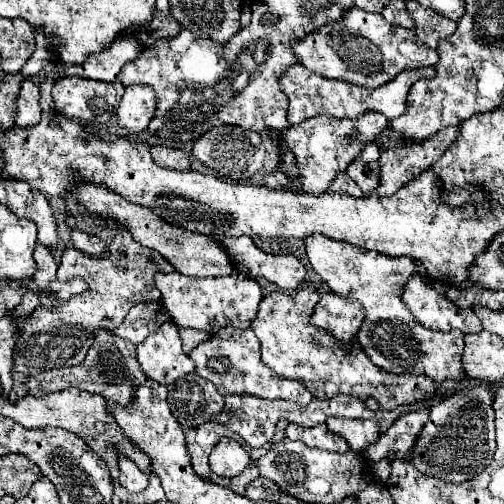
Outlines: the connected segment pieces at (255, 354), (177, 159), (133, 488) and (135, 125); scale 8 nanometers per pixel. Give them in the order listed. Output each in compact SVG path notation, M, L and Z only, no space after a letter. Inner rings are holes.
M224 327L216 335L202 341L198 347L194 347L190 351L190 359L196 365L196 373L202 375L204 379L210 379L222 395L252 393L266 399L288 399L300 405L308 405L312 401L312 393L306 391L306 385L298 383L296 379L278 377L274 375L274 371L266 367L266 363L262 363L258 339L252 333L252 329Z
M154 145L152 147L152 159L156 165L166 167L166 169L178 169L178 171L190 171L190 159L174 147L164 147L164 145Z
M120 457L120 485L130 493L140 493L148 487L148 479L130 459Z
M130 85L126 87L118 105L118 123L130 133L140 133L148 127L154 117L156 97L150 85Z

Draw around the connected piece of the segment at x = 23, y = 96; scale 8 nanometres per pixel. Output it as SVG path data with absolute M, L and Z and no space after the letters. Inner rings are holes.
M24 79L20 85L20 93L16 97L16 113L14 121L18 127L30 127L40 121L42 109L40 109L40 89L34 81Z

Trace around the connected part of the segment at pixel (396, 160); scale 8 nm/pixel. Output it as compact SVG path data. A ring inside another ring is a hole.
M452 125L436 131L432 137L424 139L422 145L410 145L404 149L386 149L380 155L382 175L376 195L392 195L410 179L418 177L422 171L428 171L432 163L454 143L460 135L460 127Z

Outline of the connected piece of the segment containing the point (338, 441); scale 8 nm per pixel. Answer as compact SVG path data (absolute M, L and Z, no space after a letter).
M290 423L286 427L286 437L288 439L300 439L306 445L316 447L316 449L328 449L328 451L336 451L336 453L350 451L350 445L346 445L346 439L342 439L336 433L330 433L326 423L320 423L316 427L302 427L302 425Z

